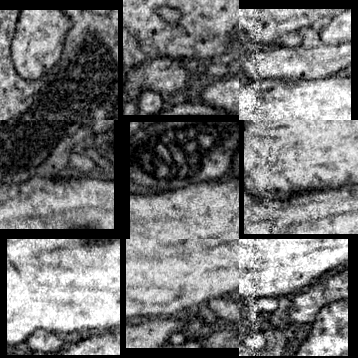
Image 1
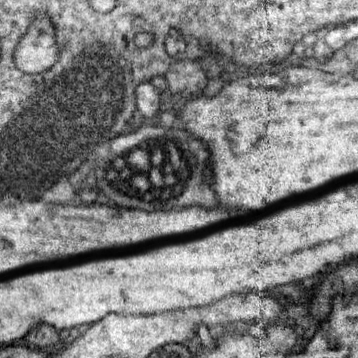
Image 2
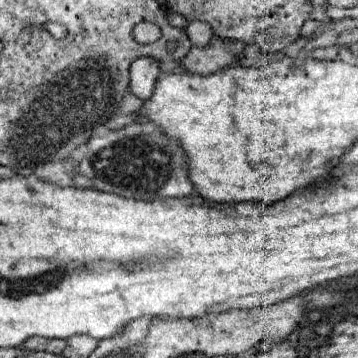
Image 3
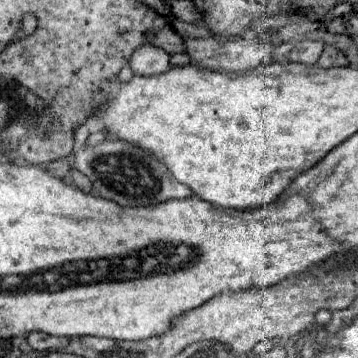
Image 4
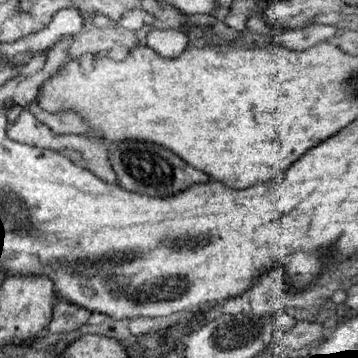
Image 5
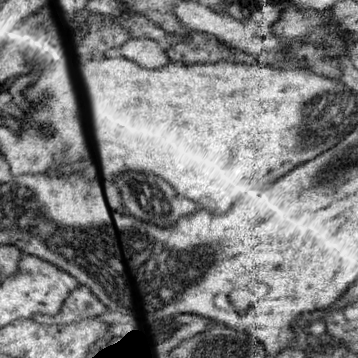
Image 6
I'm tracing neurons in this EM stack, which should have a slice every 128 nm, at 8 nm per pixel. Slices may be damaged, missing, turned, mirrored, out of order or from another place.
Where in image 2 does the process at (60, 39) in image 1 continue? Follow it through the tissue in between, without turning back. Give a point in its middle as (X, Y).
(38, 51)

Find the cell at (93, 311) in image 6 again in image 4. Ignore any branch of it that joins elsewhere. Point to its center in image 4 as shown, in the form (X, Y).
(40, 343)

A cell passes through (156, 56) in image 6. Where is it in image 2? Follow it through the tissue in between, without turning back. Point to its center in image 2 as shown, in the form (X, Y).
(148, 97)

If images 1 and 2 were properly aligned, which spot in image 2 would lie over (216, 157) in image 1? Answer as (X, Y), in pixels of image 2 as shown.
(211, 168)

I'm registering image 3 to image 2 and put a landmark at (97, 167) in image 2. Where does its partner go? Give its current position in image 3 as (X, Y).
(91, 151)

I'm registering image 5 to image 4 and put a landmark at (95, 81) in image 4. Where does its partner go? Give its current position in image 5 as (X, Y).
(107, 63)

